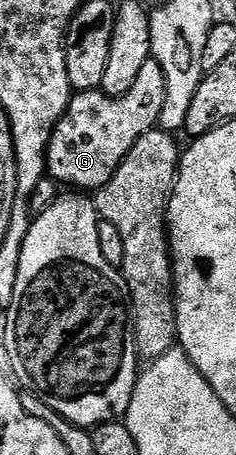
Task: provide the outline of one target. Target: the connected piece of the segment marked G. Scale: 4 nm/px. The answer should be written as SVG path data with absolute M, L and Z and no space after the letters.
M154 59L148 60L146 66L138 73L134 86L126 90L121 96L108 96L99 90L95 92L76 92L71 102L66 106L58 126L48 143L48 155L46 157L46 172L51 179L61 186L67 186L72 190L98 190L114 178L118 166L130 154L134 142L142 138L142 134L153 131L160 123L162 105L166 103L166 74L162 74L162 66Z

